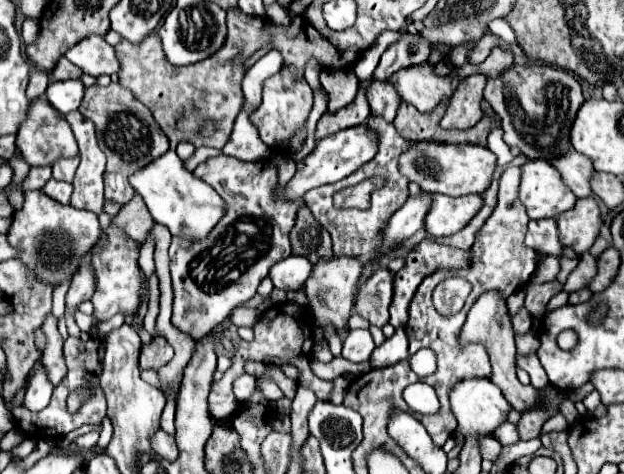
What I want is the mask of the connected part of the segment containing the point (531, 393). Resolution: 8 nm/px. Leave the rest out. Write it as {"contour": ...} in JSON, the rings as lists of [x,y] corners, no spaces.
{"contour":[[[485,293],[483,297],[479,297],[479,301],[475,301],[475,305],[469,309],[467,313],[467,321],[461,329],[461,337],[459,337],[461,345],[469,345],[469,343],[481,343],[487,347],[487,353],[491,357],[491,381],[495,385],[499,385],[503,397],[509,401],[509,405],[517,411],[525,411],[531,409],[537,403],[537,389],[531,385],[521,385],[517,375],[515,375],[515,339],[513,339],[513,327],[507,315],[507,307],[505,301],[499,301],[499,297],[495,297],[495,293]]]}

